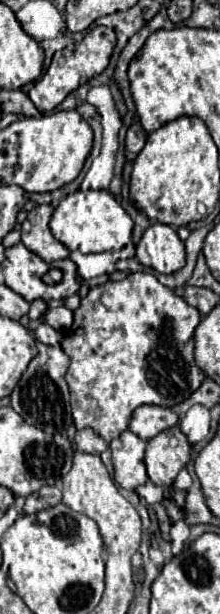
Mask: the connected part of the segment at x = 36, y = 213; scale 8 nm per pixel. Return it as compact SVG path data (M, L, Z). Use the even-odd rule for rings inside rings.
M39 205L33 211L29 211L27 219L23 221L21 241L43 261L69 259L71 251L51 235L51 229L49 229L51 213L53 213L51 205Z

